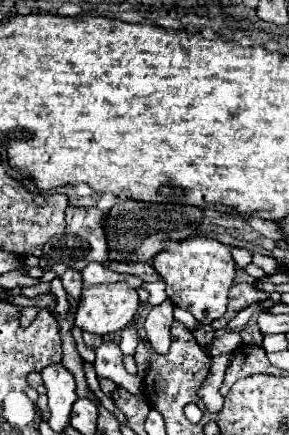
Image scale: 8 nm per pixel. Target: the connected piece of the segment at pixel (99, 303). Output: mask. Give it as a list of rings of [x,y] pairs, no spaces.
[[[125,281],[85,287],[75,313],[75,325],[97,335],[113,333],[131,323],[137,309],[137,291],[131,289]]]

